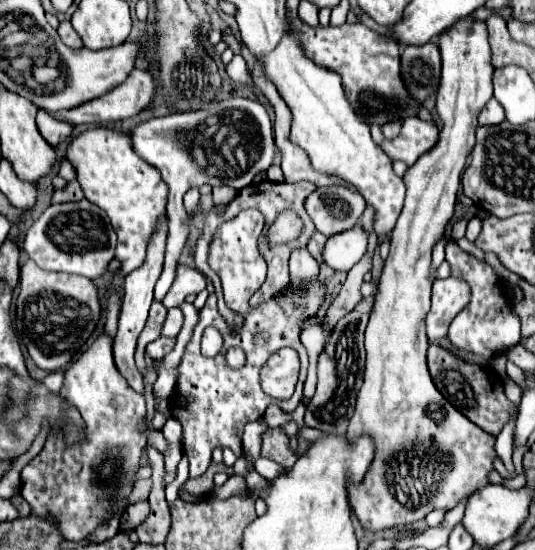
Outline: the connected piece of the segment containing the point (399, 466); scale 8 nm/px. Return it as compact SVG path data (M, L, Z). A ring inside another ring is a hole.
M472 17L458 21L456 25L452 25L440 35L438 47L442 53L442 79L440 79L438 101L436 101L436 109L442 119L440 141L436 143L434 149L424 153L404 173L406 201L396 221L396 227L390 233L390 255L380 275L378 295L366 327L364 383L358 391L356 411L350 419L350 427L346 433L350 441L354 441L360 435L368 435L374 439L376 445L374 459L364 479L356 485L354 483L350 485L352 507L366 531L400 527L424 519L434 509L452 509L462 497L488 485L486 475L488 471L492 471L492 461L496 457L494 437L490 433L484 433L480 427L472 425L472 421L468 421L458 409L454 409L454 405L450 405L442 397L442 393L432 383L432 377L426 367L428 337L424 329L424 317L430 309L432 283L428 281L428 269L430 269L432 247L444 237L444 229L454 215L460 177L466 165L466 157L474 147L478 113L492 97L492 73L494 73L494 67L490 65L490 45L486 37L486 25L482 21L474 21ZM414 457L422 461L418 469L412 467Z

